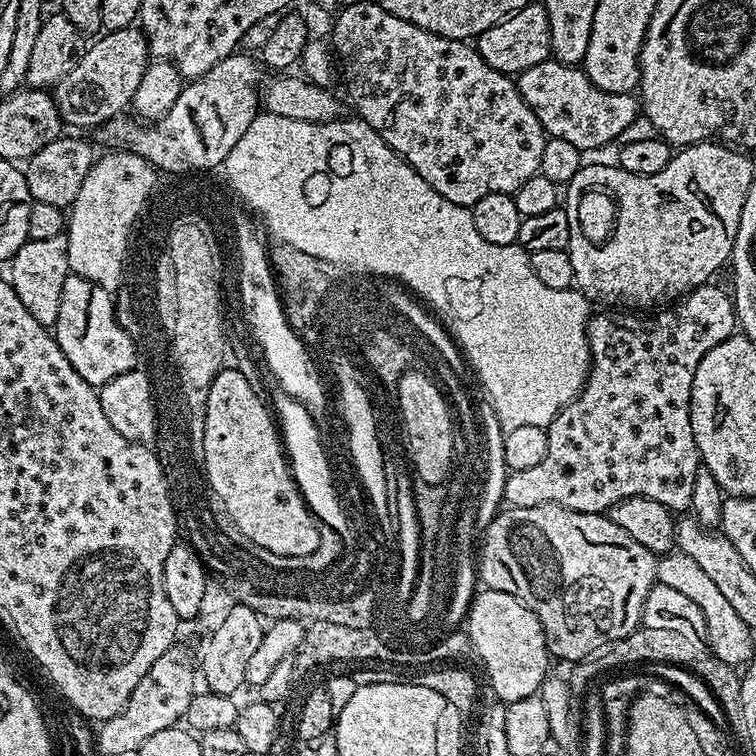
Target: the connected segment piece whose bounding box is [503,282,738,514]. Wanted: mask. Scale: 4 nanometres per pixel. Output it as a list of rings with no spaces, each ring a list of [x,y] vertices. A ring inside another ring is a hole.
[[[715,283],[702,284],[698,288],[692,289],[686,296],[681,296],[671,306],[661,307],[651,314],[633,314],[628,310],[600,310],[597,314],[588,317],[588,349],[592,355],[592,363],[588,369],[588,378],[584,381],[584,388],[575,396],[564,409],[558,413],[552,423],[548,425],[548,445],[546,446],[546,458],[538,462],[538,466],[530,470],[518,470],[508,472],[505,482],[505,492],[503,503],[510,508],[529,508],[539,504],[557,504],[570,510],[579,512],[607,513],[615,504],[621,504],[626,498],[631,496],[641,496],[650,498],[662,506],[666,506],[673,514],[679,512],[687,513],[692,507],[694,498],[694,474],[702,466],[700,451],[694,442],[694,434],[690,426],[690,394],[692,393],[692,383],[694,374],[703,356],[714,346],[718,346],[724,339],[733,336],[737,331],[736,306],[733,297],[727,291],[715,288]]]

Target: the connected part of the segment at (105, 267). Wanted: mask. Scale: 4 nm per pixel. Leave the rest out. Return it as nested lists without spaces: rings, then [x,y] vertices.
[[[108,150],[105,156],[95,161],[86,174],[86,182],[82,182],[82,190],[78,190],[78,198],[74,198],[72,207],[66,216],[66,235],[68,237],[68,267],[71,275],[81,276],[106,291],[115,293],[124,272],[124,259],[130,237],[133,235],[132,226],[141,219],[143,204],[153,195],[152,187],[156,184],[157,169],[148,161],[143,160],[137,152],[127,150]]]

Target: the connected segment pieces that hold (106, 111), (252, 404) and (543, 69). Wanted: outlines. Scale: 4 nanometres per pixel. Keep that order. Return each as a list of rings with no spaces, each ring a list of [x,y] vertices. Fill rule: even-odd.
[[[139,27],[105,31],[103,35],[97,35],[97,40],[85,47],[70,74],[66,74],[54,89],[60,117],[69,129],[95,130],[110,118],[121,115],[131,105],[134,90],[138,90],[138,82],[142,82],[142,74],[146,74],[148,69],[148,40]]]
[[[239,368],[223,369],[216,375],[208,391],[204,461],[215,499],[222,505],[227,519],[241,537],[257,549],[265,548],[280,556],[308,555],[318,550],[320,528],[293,480],[273,413],[261,393],[252,389],[248,376]]]
[[[549,58],[538,62],[538,66],[530,66],[530,70],[519,73],[515,77],[516,88],[523,98],[534,110],[538,122],[544,127],[545,133],[554,138],[566,138],[573,146],[578,146],[581,153],[588,154],[591,148],[604,148],[611,140],[620,140],[622,130],[630,126],[638,115],[638,100],[633,93],[610,94],[606,90],[598,90],[594,82],[584,73],[583,67],[563,64],[561,60]]]

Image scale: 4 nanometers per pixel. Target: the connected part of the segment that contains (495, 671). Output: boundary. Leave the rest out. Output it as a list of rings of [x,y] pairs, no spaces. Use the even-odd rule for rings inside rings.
[[[484,588],[472,599],[466,617],[467,626],[467,643],[476,656],[480,655],[497,701],[509,705],[539,693],[550,672],[550,653],[538,618],[525,604],[502,590]]]

